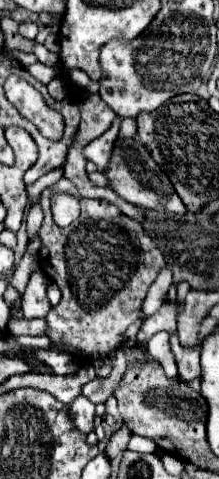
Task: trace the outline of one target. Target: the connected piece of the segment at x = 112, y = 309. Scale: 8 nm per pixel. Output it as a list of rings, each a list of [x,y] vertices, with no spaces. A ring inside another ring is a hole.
[[[65,178],[57,180],[53,186],[49,186],[41,192],[41,208],[43,208],[45,218],[43,218],[43,226],[41,226],[41,232],[39,232],[41,250],[39,250],[37,258],[39,258],[41,270],[63,292],[61,302],[57,306],[53,306],[49,310],[49,314],[45,316],[45,320],[47,320],[45,334],[57,344],[65,344],[65,346],[73,346],[73,348],[83,350],[83,360],[81,362],[93,362],[99,356],[107,356],[113,350],[117,350],[119,340],[125,334],[127,326],[133,324],[139,318],[139,308],[145,300],[147,288],[157,278],[161,266],[165,264],[165,258],[163,258],[161,250],[157,250],[157,246],[153,246],[153,240],[149,238],[149,234],[145,234],[145,228],[139,222],[121,214],[121,210],[107,200],[81,198],[81,216],[71,226],[59,228],[51,218],[49,196],[51,196],[53,190],[77,196],[77,188],[73,186],[73,182],[69,182]]]

